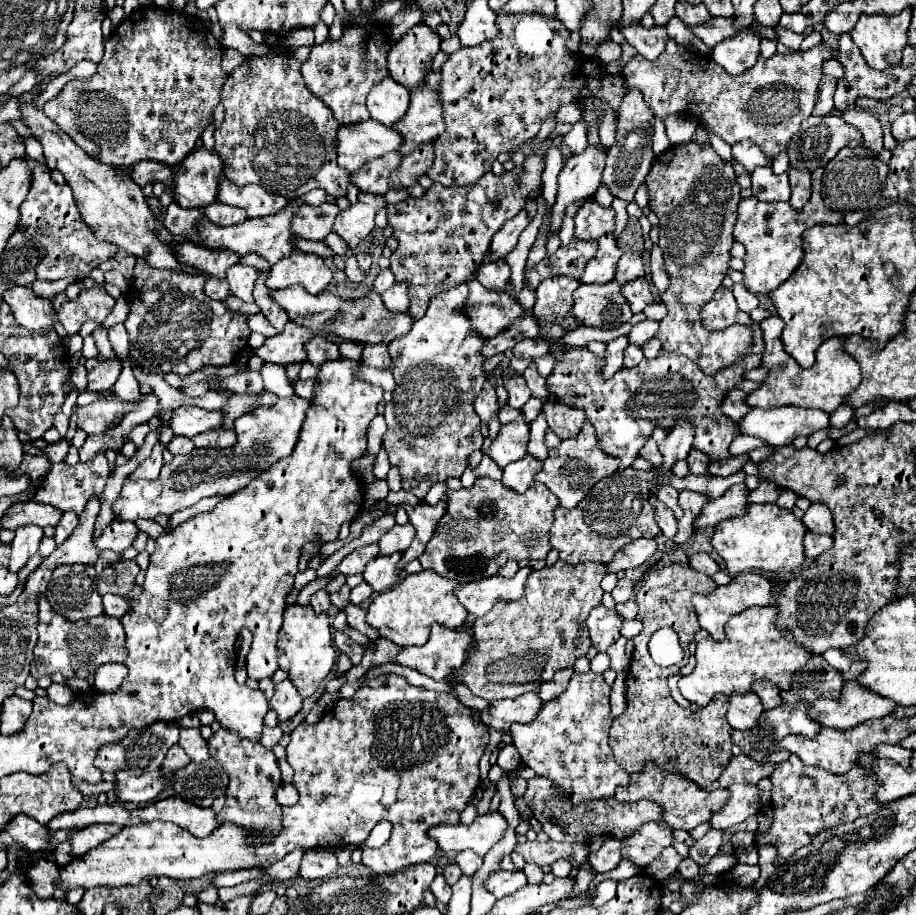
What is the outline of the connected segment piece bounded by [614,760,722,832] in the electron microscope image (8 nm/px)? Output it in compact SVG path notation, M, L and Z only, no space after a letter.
M648 760L644 762L642 772L630 774L630 784L626 788L618 788L616 796L618 802L634 802L634 800L654 800L658 804L664 806L664 822L670 824L672 828L680 828L680 830L694 830L696 826L700 826L702 822L708 822L712 818L714 812L718 812L722 806L720 804L712 804L710 802L710 792L700 788L698 784L694 784L692 780L688 780L686 776L678 776L678 772L670 772L662 766L658 766L656 762Z

